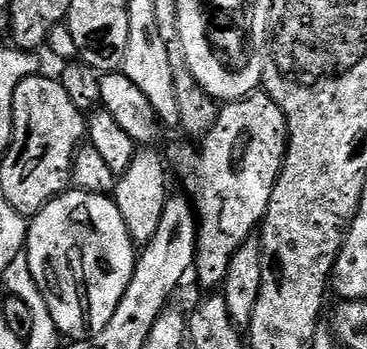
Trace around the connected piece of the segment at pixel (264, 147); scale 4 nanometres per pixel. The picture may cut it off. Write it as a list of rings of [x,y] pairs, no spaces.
[[[251,93],[245,99],[231,99],[221,104],[216,123],[207,135],[201,136],[200,143],[202,148],[193,147],[190,143],[174,143],[170,147],[170,155],[168,154],[168,163],[178,174],[178,179],[182,182],[181,190],[188,196],[198,220],[198,248],[194,254],[193,274],[198,274],[198,283],[202,287],[210,287],[206,289],[221,288],[222,283],[226,279],[228,273],[228,261],[232,261],[232,253],[236,253],[236,249],[240,249],[240,245],[244,245],[244,241],[251,238],[259,230],[262,218],[266,216],[268,209],[268,201],[272,197],[272,189],[278,180],[278,174],[282,168],[282,159],[286,156],[286,118],[284,113],[280,113],[280,109],[276,105],[276,101],[272,101],[265,93]]]

